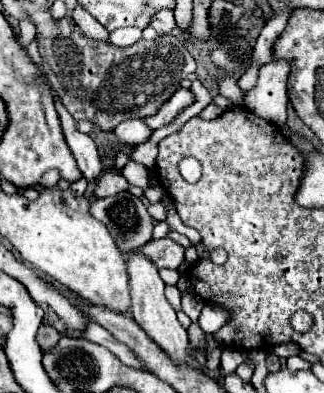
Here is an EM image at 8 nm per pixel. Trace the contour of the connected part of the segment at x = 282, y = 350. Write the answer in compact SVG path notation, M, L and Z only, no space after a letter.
M279 344L275 350L271 350L275 356L279 358L289 358L289 356L297 356L301 354L301 348L295 344Z

